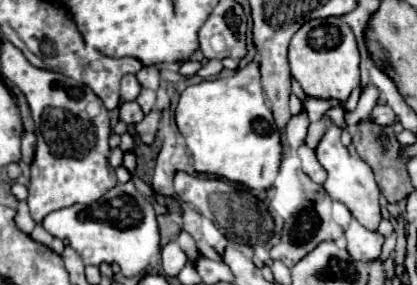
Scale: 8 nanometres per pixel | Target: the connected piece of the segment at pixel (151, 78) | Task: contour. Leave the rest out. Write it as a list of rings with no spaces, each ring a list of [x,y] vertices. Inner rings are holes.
[[[150,65],[150,67],[142,67],[138,73],[136,73],[138,81],[142,87],[148,87],[148,89],[158,89],[158,83],[160,83],[160,73],[158,73],[158,67]]]

